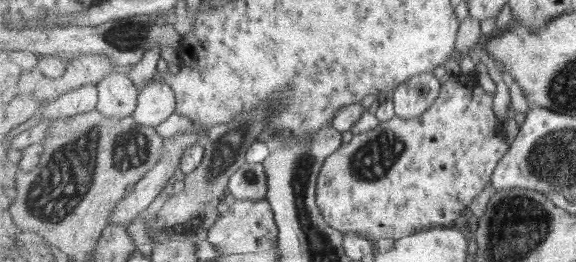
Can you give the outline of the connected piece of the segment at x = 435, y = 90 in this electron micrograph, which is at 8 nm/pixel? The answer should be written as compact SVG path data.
M423 73L409 78L405 83L394 89L394 106L398 119L415 120L422 116L439 98L443 88L442 80L436 79L432 73Z

